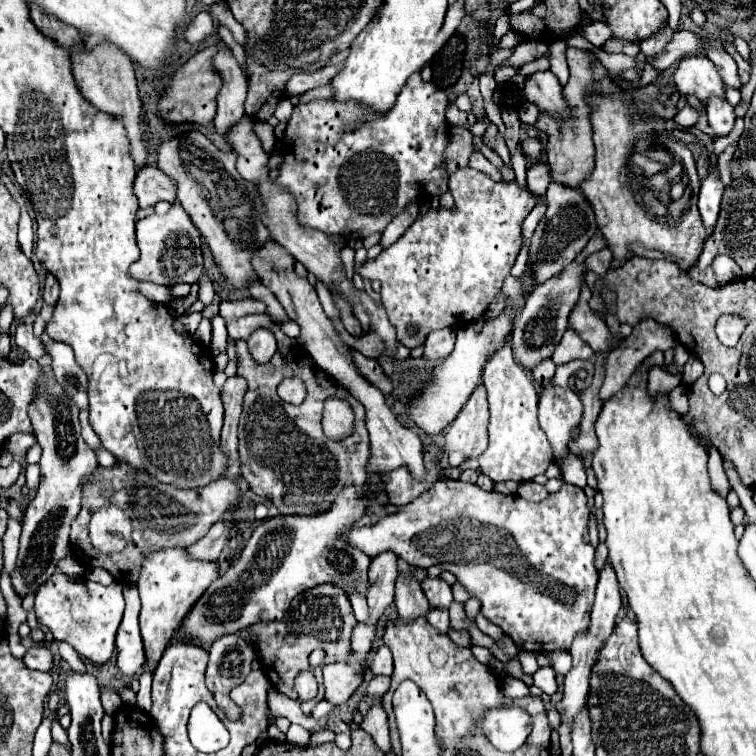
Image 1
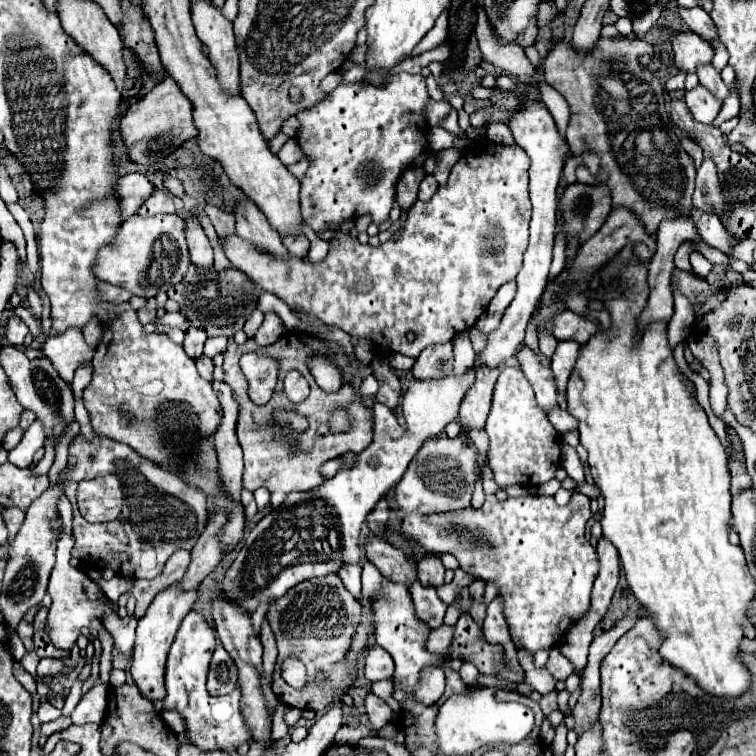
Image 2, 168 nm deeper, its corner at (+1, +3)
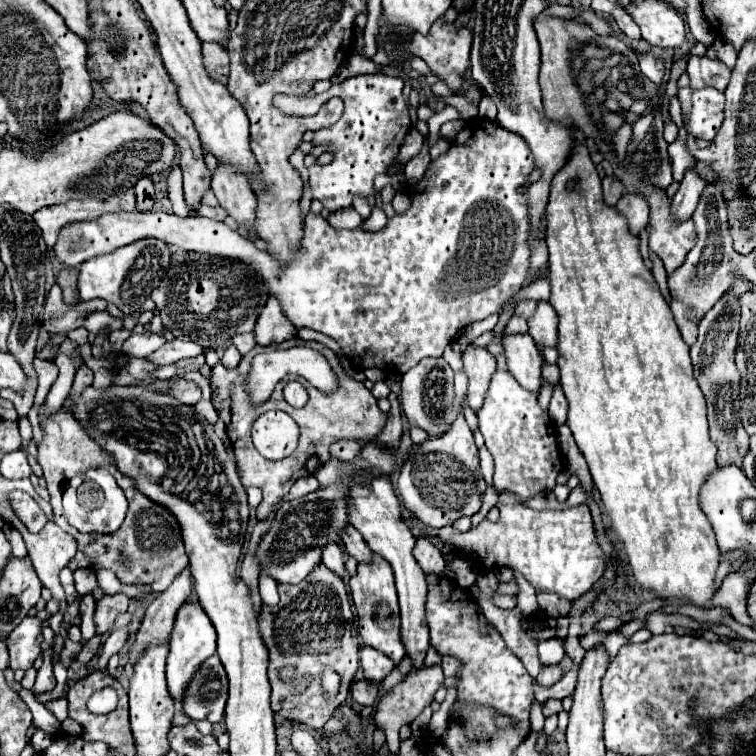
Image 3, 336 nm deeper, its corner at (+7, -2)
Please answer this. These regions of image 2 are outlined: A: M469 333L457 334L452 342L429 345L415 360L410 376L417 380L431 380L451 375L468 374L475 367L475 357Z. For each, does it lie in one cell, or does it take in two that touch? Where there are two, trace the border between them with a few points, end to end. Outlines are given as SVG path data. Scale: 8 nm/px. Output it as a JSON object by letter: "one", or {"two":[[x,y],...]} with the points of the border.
{"A":{"two":[[452,342],[454,358],[452,370],[454,372]]}}

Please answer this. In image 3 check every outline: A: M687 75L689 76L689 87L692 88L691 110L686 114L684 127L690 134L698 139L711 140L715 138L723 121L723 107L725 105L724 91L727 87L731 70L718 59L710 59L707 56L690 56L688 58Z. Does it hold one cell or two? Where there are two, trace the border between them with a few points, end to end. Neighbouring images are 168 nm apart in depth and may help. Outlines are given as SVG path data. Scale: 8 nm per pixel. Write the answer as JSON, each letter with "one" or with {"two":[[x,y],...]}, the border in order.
{"A":{"two":[[692,90],[694,88],[711,86],[723,93]]}}

